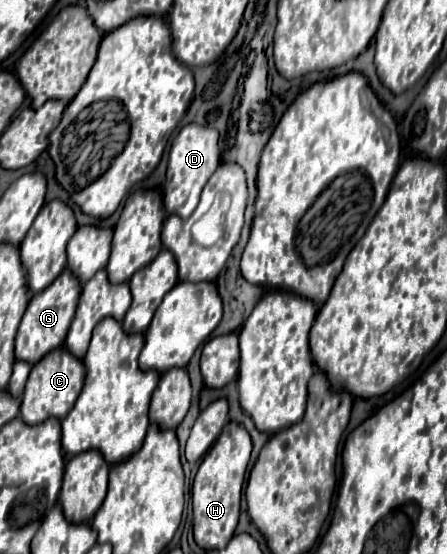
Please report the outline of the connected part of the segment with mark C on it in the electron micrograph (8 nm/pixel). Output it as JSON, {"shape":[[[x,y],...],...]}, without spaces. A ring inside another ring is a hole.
{"shape":[[[63,345],[57,347],[55,351],[49,351],[39,363],[31,367],[25,393],[21,399],[21,419],[29,425],[41,423],[49,417],[63,419],[67,411],[73,407],[75,399],[79,397],[83,389],[83,381],[85,381],[85,365],[81,359],[71,355]]]}

